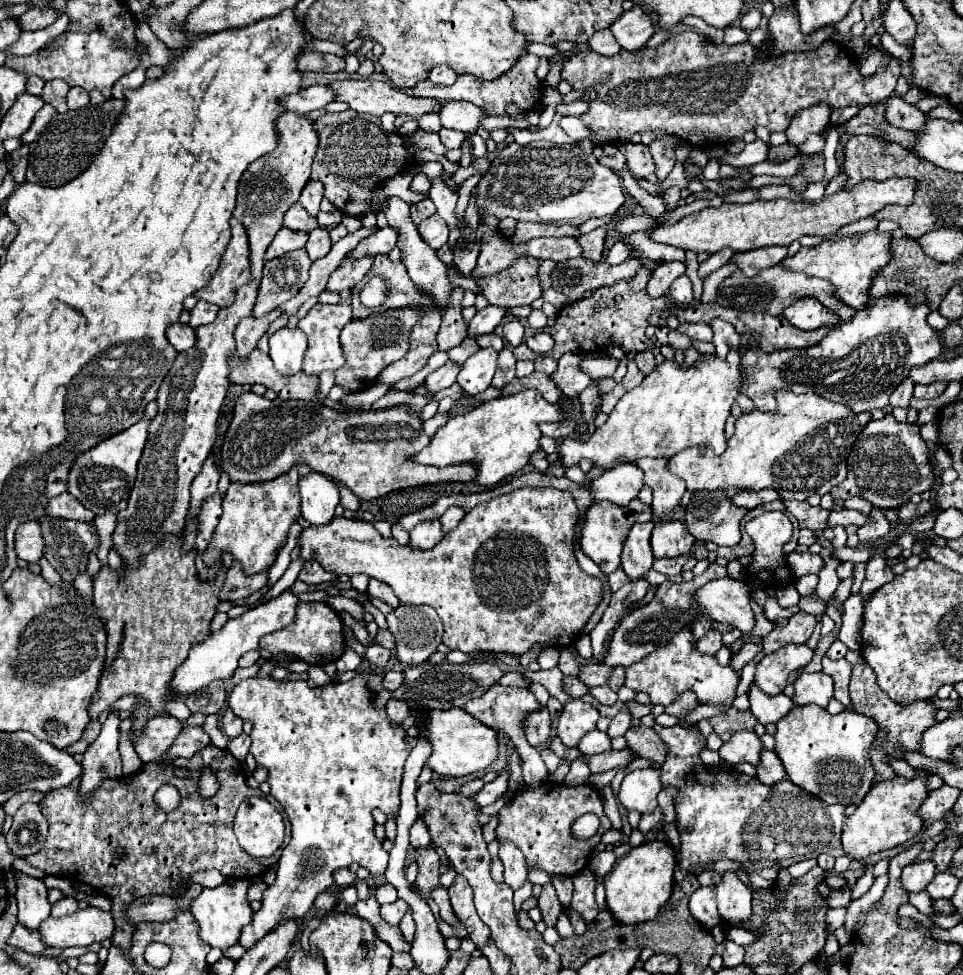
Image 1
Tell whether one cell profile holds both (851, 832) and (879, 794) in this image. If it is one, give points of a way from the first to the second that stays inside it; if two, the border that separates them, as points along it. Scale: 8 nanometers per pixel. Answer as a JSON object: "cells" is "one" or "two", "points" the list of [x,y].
{"cells":"one","points":[[874,817]]}

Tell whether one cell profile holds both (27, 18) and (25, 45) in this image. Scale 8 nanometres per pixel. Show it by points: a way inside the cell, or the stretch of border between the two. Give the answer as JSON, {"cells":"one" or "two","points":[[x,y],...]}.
{"cells":"two","points":[[21,31],[26,32],[45,29],[56,21],[59,14]]}

